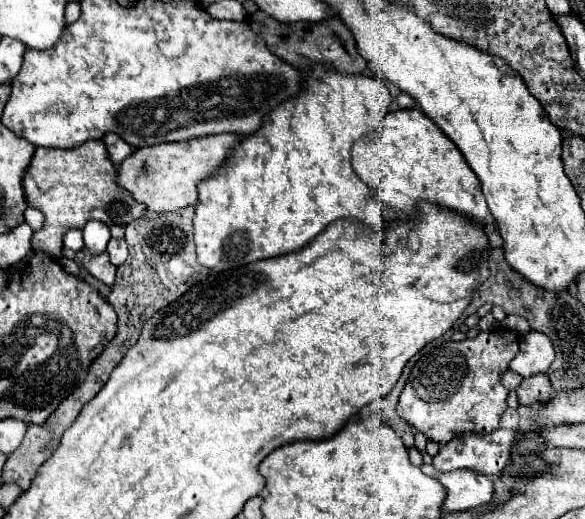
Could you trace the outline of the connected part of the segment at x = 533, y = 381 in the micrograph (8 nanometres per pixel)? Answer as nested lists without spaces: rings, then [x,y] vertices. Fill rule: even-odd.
[[[536,373],[534,377],[524,379],[516,387],[516,393],[518,393],[518,399],[522,405],[532,405],[536,401],[548,401],[552,397],[550,379],[544,373]]]

